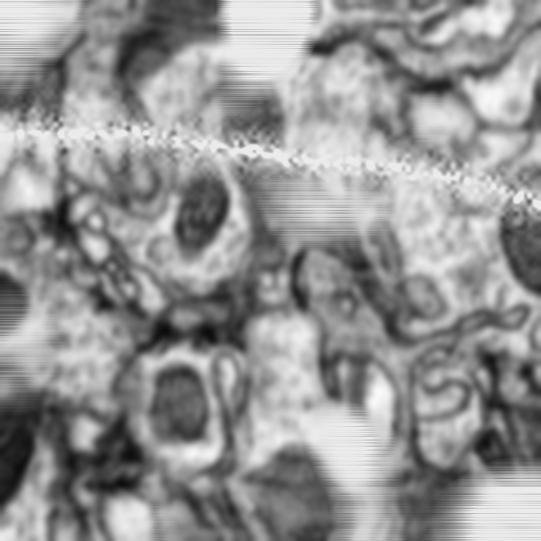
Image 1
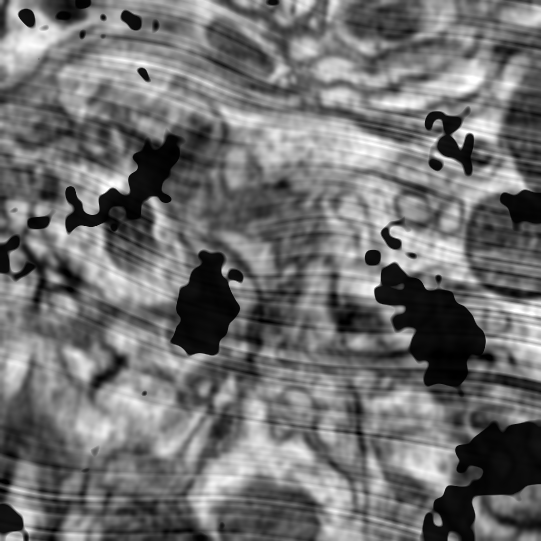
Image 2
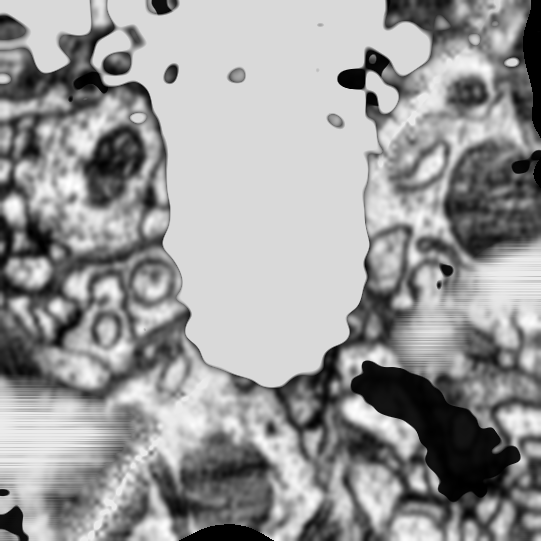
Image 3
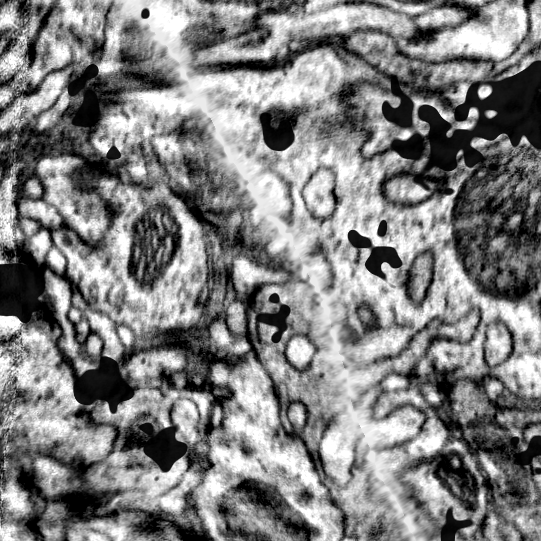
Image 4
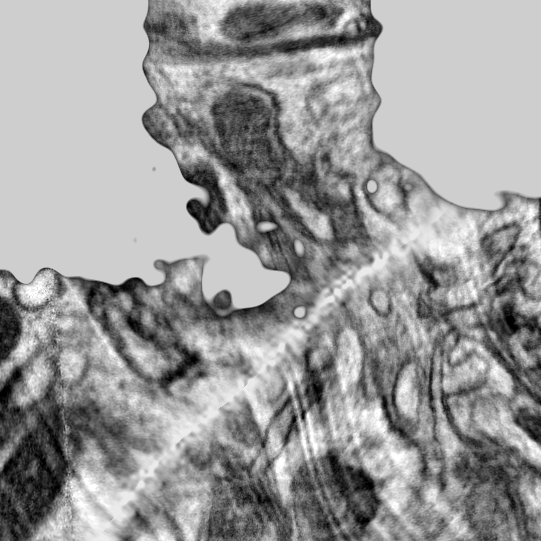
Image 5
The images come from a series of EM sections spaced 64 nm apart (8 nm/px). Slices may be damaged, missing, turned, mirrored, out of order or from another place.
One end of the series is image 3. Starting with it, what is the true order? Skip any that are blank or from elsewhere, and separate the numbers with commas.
3, 2, 5, 4, 1

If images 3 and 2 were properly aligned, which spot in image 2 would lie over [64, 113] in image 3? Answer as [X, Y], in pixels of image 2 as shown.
[80, 162]

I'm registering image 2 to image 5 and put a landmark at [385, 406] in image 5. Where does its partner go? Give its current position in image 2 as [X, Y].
[308, 441]

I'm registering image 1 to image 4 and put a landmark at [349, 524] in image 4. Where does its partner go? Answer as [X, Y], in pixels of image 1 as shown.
[393, 487]

